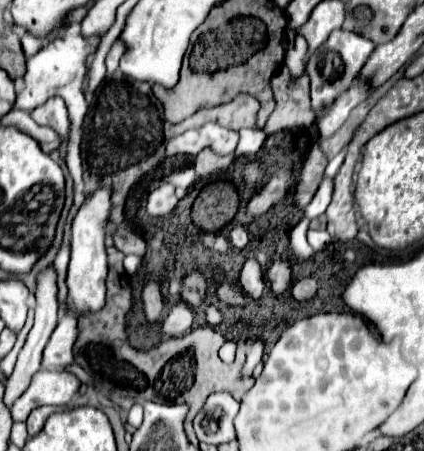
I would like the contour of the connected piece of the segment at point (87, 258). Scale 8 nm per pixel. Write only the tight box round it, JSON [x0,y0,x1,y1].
[68,187,112,315]

